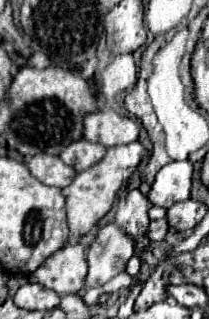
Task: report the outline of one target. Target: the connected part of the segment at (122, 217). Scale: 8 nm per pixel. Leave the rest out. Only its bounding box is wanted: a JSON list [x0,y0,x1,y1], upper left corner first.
[116,188,150,250]

